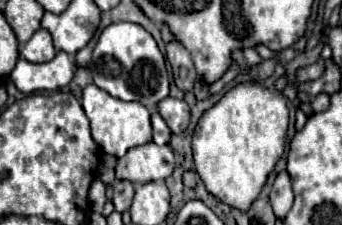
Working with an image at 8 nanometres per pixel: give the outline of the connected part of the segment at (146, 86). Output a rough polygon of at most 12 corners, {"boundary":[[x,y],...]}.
{"boundary":[[112,23],[94,83],[154,109],[170,93],[164,55],[136,23]]}

